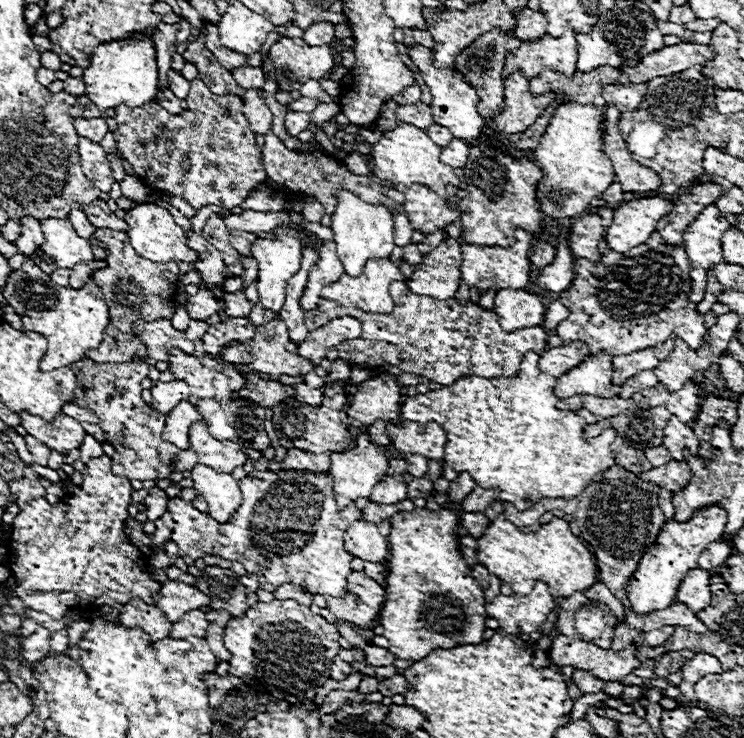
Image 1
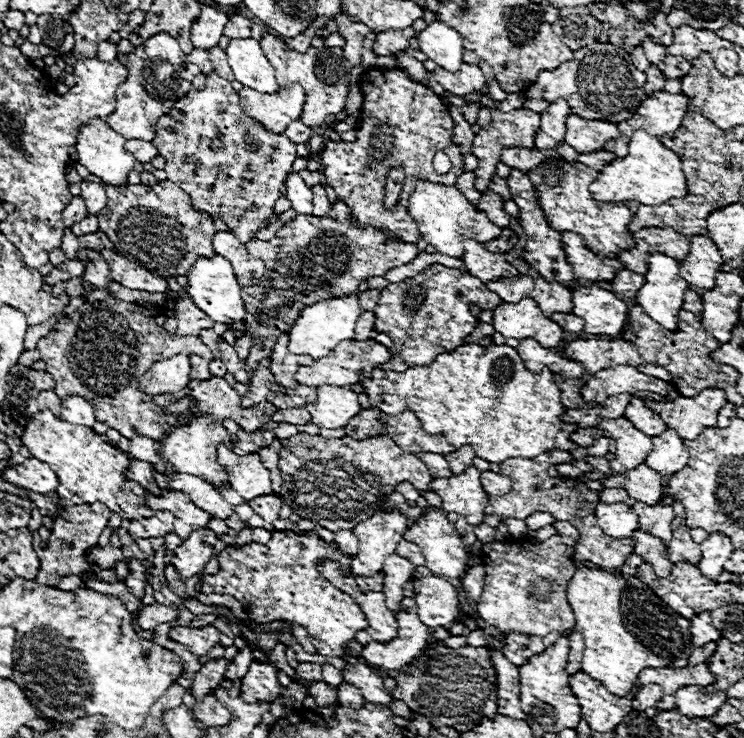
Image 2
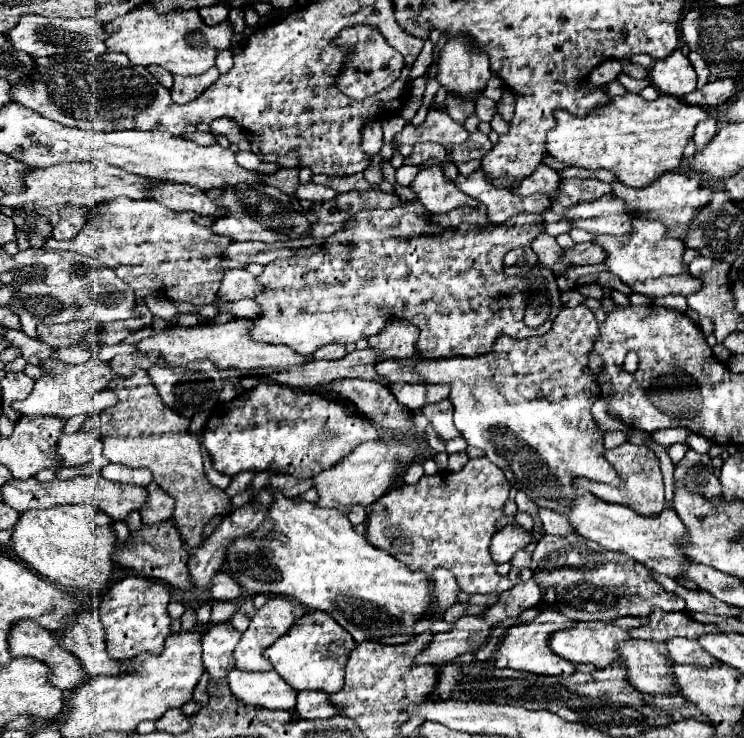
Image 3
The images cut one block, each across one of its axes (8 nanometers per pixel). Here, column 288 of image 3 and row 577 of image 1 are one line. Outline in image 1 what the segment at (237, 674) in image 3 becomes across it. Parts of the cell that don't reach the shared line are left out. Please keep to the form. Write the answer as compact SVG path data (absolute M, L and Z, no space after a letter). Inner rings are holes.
M694 568L688 572L688 576L682 580L676 596L682 604L686 604L694 614L704 610L710 604L710 574Z

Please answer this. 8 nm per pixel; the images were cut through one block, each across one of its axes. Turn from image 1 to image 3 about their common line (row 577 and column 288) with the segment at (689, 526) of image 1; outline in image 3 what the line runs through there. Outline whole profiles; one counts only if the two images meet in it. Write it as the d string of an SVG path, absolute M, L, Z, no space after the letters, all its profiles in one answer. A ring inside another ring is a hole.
M308 610L304 618L296 620L296 626L288 634L276 640L264 650L264 658L272 668L292 686L300 690L320 690L334 694L344 686L344 666L356 642L352 636L326 612Z

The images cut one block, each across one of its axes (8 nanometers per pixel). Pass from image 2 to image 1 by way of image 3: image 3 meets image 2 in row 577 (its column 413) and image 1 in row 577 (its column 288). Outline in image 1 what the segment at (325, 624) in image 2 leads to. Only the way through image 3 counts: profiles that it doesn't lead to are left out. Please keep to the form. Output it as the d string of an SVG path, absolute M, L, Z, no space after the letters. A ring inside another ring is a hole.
M254 470L240 482L242 506L226 524L220 524L210 514L196 510L192 502L182 500L180 496L168 500L166 510L176 522L170 540L178 544L180 558L184 558L186 562L186 558L196 560L202 554L214 554L224 560L240 562L248 574L256 574L260 578L258 582L262 590L274 592L282 584L294 584L310 594L318 592L322 596L344 598L348 592L346 578L352 572L350 562L354 556L344 550L342 536L354 521L361 519L361 512L355 502L338 512L332 492L332 476L304 474L296 470L280 470L278 474L274 474L272 470ZM272 530L308 532L312 534L312 538L305 547L278 546L268 538Z

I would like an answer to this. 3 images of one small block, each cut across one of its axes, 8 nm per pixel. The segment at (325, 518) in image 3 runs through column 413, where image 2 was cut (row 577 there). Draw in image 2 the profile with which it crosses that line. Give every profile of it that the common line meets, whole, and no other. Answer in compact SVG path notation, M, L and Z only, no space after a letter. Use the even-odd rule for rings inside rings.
M580 566L576 574L570 578L566 594L568 594L568 604L572 606L576 616L574 630L584 636L586 644L582 658L582 672L600 680L612 694L626 696L632 688L632 682L644 668L664 668L664 666L674 668L688 664L688 656L694 646L690 642L688 620L684 620L680 614L672 612L666 604L662 604L662 600L640 578L610 574L604 570Z

